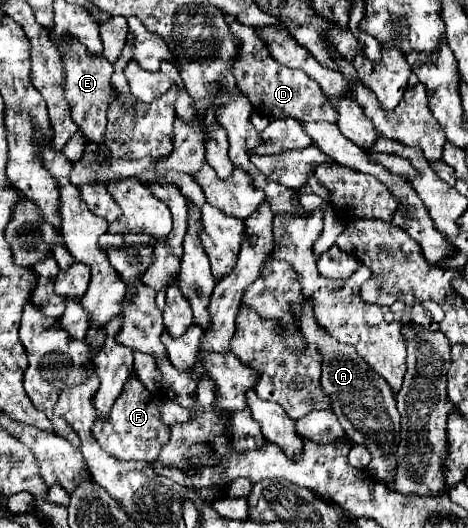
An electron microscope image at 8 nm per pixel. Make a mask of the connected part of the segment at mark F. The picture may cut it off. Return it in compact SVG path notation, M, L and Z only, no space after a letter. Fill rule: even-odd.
M129 375L123 393L111 407L107 419L97 419L93 425L93 435L99 441L99 445L115 455L117 459L135 459L135 461L155 461L159 457L159 451L167 445L171 427L163 423L161 411L159 411L159 399L145 389L145 385L139 381L139 377Z

